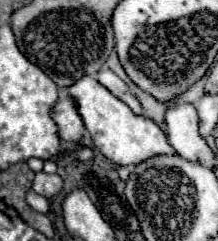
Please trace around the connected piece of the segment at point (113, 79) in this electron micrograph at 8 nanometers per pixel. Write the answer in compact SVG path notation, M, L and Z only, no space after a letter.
M105 68L105 70L101 70L99 74L97 74L97 80L113 94L113 96L117 96L119 100L123 100L135 114L139 114L139 116L143 116L143 108L141 108L141 104L139 104L139 100L129 92L129 86L113 72L113 70L109 70L109 68Z

